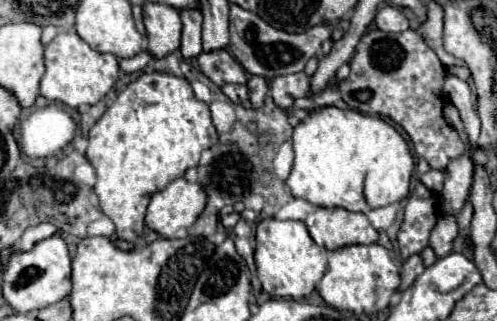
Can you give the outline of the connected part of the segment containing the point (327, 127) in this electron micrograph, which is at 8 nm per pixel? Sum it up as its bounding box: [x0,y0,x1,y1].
[287,106,413,212]

